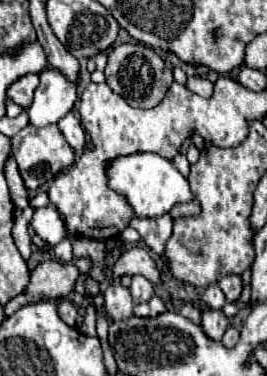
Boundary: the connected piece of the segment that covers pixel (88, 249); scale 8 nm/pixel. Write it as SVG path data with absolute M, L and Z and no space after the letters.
M72 237L72 245L74 245L74 255L76 257L90 257L92 259L90 275L96 281L102 281L106 277L106 269L104 269L104 241Z

